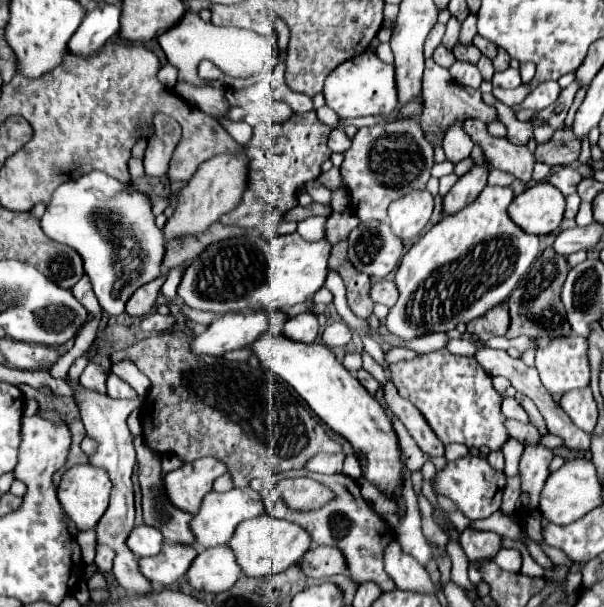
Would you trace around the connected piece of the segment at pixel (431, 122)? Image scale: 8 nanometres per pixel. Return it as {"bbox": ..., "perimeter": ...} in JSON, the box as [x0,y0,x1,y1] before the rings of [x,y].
{"bbox":[419,59,497,141],"perimeter":[[[427,59],[425,61],[425,73],[423,73],[423,115],[419,119],[421,123],[421,129],[423,133],[429,133],[433,135],[435,139],[443,141],[441,135],[445,135],[449,131],[451,125],[455,125],[457,121],[467,121],[467,119],[479,119],[483,123],[493,123],[497,121],[497,111],[487,105],[483,99],[481,99],[481,93],[477,89],[467,89],[467,87],[459,87],[447,69],[439,67],[433,59]]]}

